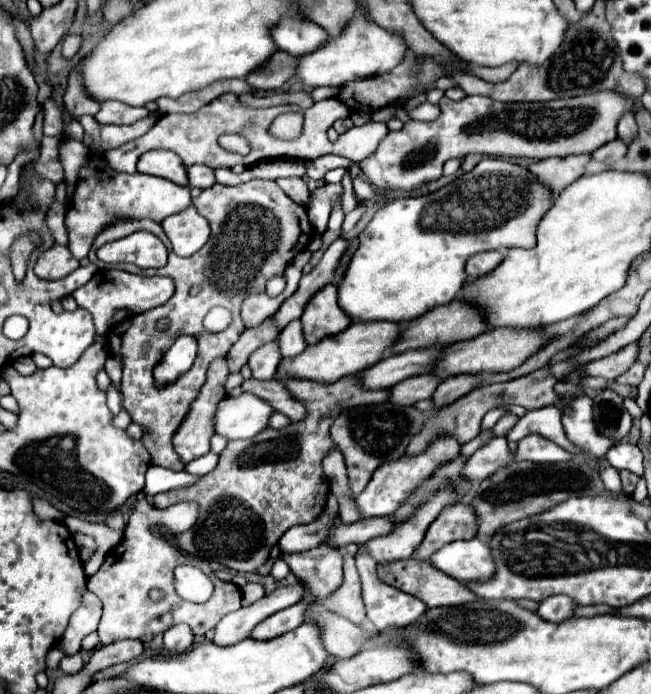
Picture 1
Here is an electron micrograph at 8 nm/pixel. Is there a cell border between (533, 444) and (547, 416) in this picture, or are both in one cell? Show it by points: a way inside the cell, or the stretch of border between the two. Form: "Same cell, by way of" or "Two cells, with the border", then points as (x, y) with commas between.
Two cells, with the border (518, 442), (529, 434), (540, 434), (540, 436), (555, 442), (561, 448), (573, 453), (576, 457)

